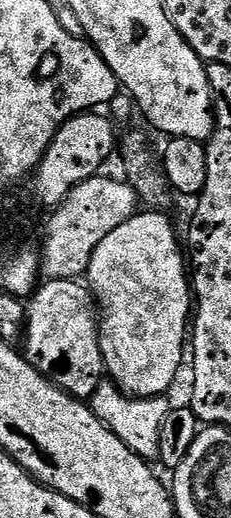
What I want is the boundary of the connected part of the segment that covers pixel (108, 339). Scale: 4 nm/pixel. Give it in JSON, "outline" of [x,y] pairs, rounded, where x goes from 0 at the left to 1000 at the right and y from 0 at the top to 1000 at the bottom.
{"outline":[[[602,407],[532,438],[498,438],[429,477],[411,477],[411,492],[385,510],[377,529],[377,550],[394,560],[398,579],[429,598],[429,649],[437,653],[437,683],[455,695],[455,708],[468,726],[494,743],[524,757],[554,761],[571,768],[675,768],[727,761],[727,751],[745,747],[749,734],[766,728],[766,718],[784,712],[784,695],[810,689],[810,637],[827,627],[827,542],[810,533],[810,504],[784,498],[784,481],[766,475],[766,450],[749,444],[749,434],[727,427],[719,413],[697,407]]]}

